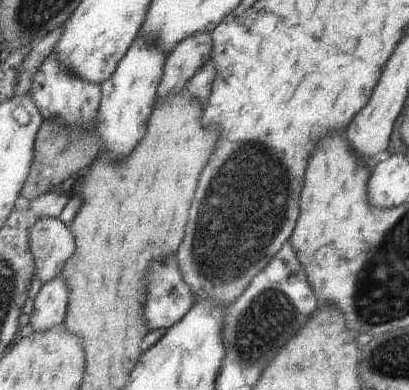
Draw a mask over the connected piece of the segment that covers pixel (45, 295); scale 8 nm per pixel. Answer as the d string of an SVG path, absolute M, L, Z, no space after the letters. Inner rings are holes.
M60 275L43 285L35 300L30 323L36 332L48 331L64 321L71 301L71 287L67 277ZM52 317L52 319L48 319Z

